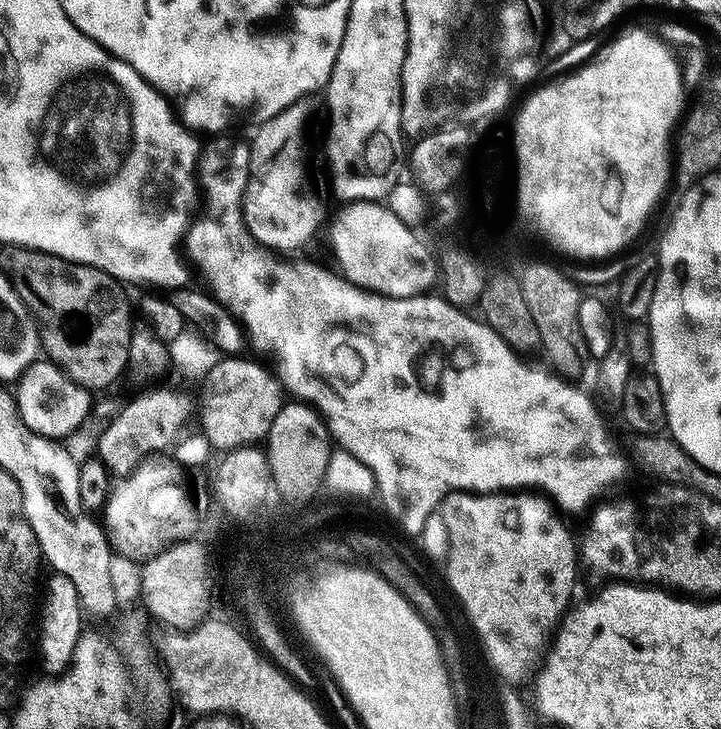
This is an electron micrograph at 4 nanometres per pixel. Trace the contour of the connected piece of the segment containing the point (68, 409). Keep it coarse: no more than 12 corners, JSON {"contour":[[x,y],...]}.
{"contour":[[37,358],[14,397],[22,421],[49,440],[87,418],[93,393]]}

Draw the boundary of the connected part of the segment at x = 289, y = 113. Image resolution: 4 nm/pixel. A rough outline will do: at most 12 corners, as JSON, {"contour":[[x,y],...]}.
{"contour":[[305,98],[250,139],[244,225],[280,254],[324,220]]}

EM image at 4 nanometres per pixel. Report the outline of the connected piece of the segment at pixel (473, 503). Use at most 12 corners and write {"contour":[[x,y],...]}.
{"contour":[[528,490],[449,492],[452,584],[524,680],[573,603],[577,537]]}

